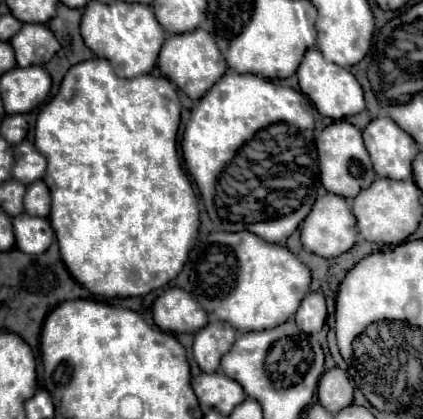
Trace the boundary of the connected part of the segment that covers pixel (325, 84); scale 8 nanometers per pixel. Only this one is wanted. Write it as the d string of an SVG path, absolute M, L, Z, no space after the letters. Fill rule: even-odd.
M317 47L305 51L303 61L301 61L299 69L297 69L297 77L299 77L301 91L313 101L315 109L325 117L331 117L331 119L339 121L343 117L357 115L357 113L361 113L365 109L363 91L361 91L361 85L355 79L355 75L349 69L343 69L343 67L339 67L335 63L325 61Z

